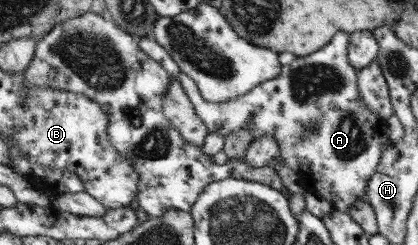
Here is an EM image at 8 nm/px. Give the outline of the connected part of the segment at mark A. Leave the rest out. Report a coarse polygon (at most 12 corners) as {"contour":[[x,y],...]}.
{"contour":[[346,35],[225,103],[210,132],[276,137],[305,193],[348,214],[390,140]]}

